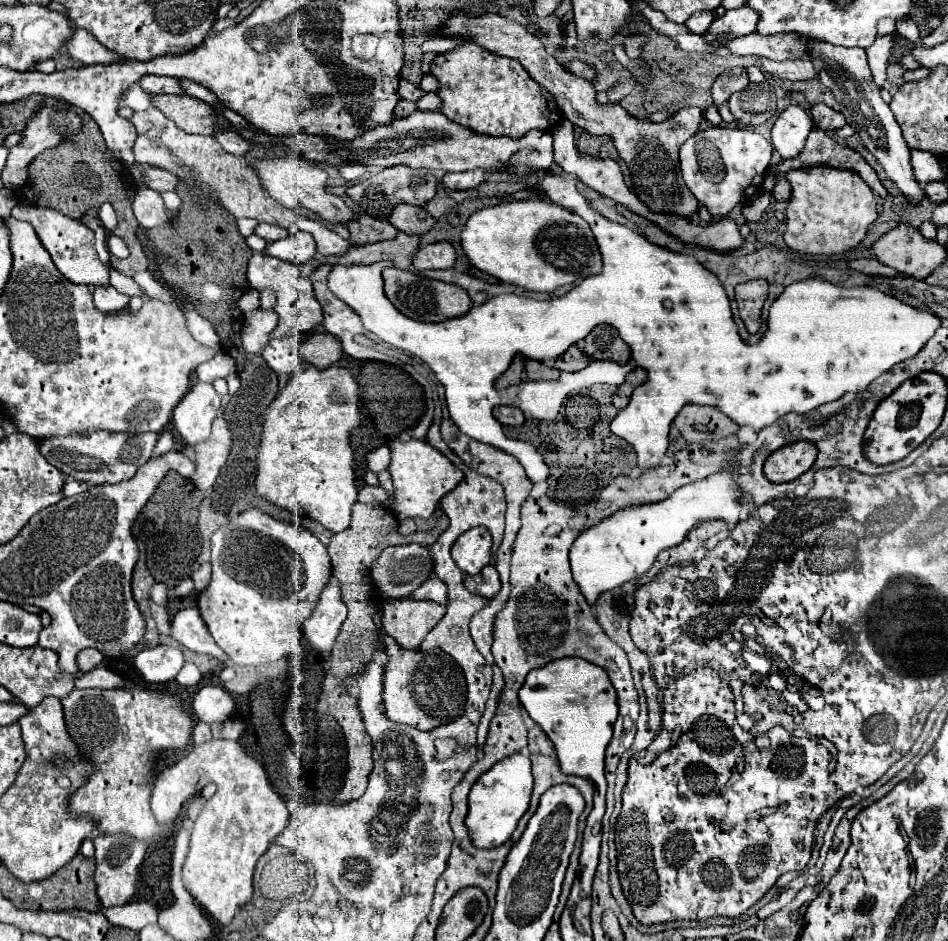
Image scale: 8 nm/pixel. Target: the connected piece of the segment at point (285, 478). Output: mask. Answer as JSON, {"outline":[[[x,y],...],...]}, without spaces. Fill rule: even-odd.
{"outline":[[[308,366],[306,370],[298,372],[288,382],[288,386],[276,396],[274,404],[264,414],[264,432],[262,432],[262,442],[260,442],[260,450],[258,450],[258,474],[256,474],[256,490],[258,490],[258,494],[262,498],[266,498],[268,502],[280,506],[280,508],[288,508],[294,514],[304,514],[304,516],[314,518],[316,522],[320,522],[324,528],[328,528],[332,532],[340,532],[340,530],[348,528],[348,524],[350,524],[350,510],[352,510],[352,504],[356,502],[356,494],[358,494],[356,476],[354,476],[354,454],[352,454],[350,438],[348,436],[350,436],[350,430],[360,424],[360,399],[361,396],[358,396],[358,384],[356,384],[356,380],[352,378],[352,374],[346,368],[330,366],[330,368],[320,370],[316,366]]]}

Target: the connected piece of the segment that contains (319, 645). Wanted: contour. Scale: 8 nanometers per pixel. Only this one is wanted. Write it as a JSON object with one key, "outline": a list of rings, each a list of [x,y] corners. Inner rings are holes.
{"outline":[[[332,576],[318,598],[312,616],[304,624],[304,636],[318,654],[328,654],[346,618],[346,608],[340,600],[340,588]]]}

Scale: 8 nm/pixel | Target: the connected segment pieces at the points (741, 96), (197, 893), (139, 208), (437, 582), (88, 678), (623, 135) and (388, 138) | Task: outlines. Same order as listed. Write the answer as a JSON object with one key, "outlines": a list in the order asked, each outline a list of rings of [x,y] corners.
{"outlines":[[[[768,82],[748,84],[730,96],[728,108],[740,124],[758,126],[776,114],[776,94]]],[[[212,738],[204,744],[194,746],[188,756],[184,756],[180,762],[176,762],[174,766],[170,766],[158,774],[156,786],[152,790],[152,802],[150,802],[152,812],[158,818],[158,822],[164,824],[168,820],[174,820],[180,814],[180,808],[188,800],[188,796],[198,794],[204,788],[204,784],[208,784],[208,782],[214,782],[218,786],[218,790],[216,790],[216,796],[204,804],[204,810],[194,824],[192,838],[190,838],[190,866],[182,868],[182,880],[184,880],[186,890],[196,898],[196,902],[216,922],[230,924],[238,906],[250,902],[254,866],[256,866],[258,858],[274,842],[274,838],[284,830],[284,826],[288,822],[288,808],[286,808],[286,802],[272,788],[264,768],[252,756],[248,756],[238,742],[224,740],[224,738],[218,738],[218,740]]],[[[140,188],[134,198],[134,216],[138,218],[140,226],[154,228],[168,222],[168,214],[164,202],[158,192],[150,188]]],[[[428,578],[420,588],[412,592],[412,598],[416,600],[432,600],[436,604],[446,606],[446,584],[440,578]]],[[[94,668],[90,672],[82,672],[76,680],[74,680],[76,688],[120,688],[126,686],[126,682],[112,670],[108,668]]],[[[458,10],[438,28],[438,34],[444,38],[460,38],[464,42],[476,42],[494,54],[516,58],[528,70],[528,74],[532,74],[536,82],[540,82],[544,88],[548,88],[548,92],[554,94],[558,108],[576,128],[582,128],[590,134],[608,134],[614,140],[618,156],[630,168],[632,184],[634,184],[632,188],[636,196],[652,212],[672,212],[672,214],[682,214],[686,218],[696,212],[698,200],[692,196],[692,192],[688,192],[688,186],[684,184],[680,176],[678,148],[684,140],[688,140],[688,136],[694,136],[694,132],[698,132],[698,124],[704,118],[702,108],[682,108],[670,118],[666,118],[664,122],[654,124],[648,120],[634,118],[620,104],[600,106],[596,102],[596,90],[592,82],[566,72],[556,62],[556,58],[546,52],[538,36],[534,36],[522,24],[512,22],[498,14],[472,16],[470,12]]],[[[430,92],[422,100],[416,102],[418,110],[404,116],[394,118],[390,124],[378,124],[370,128],[362,136],[344,142],[332,136],[322,136],[332,148],[348,162],[348,164],[362,164],[368,168],[390,168],[398,164],[406,164],[410,168],[428,168],[428,170],[442,170],[442,172],[462,172],[474,168],[500,168],[512,166],[514,172],[524,176],[526,172],[534,170],[548,170],[554,164],[552,158],[552,134],[530,130],[524,138],[512,140],[506,136],[478,136],[468,128],[448,120],[442,112],[420,112],[420,110],[438,110],[440,98],[438,94]]]]}

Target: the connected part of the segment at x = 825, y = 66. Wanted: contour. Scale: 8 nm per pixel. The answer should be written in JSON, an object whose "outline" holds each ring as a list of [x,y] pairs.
{"outline":[[[810,42],[810,54],[808,58],[816,64],[818,78],[826,88],[832,90],[836,102],[840,102],[846,110],[842,114],[846,116],[846,122],[860,134],[864,146],[876,156],[880,166],[886,170],[886,174],[892,178],[892,182],[904,192],[904,196],[918,204],[924,196],[920,184],[914,180],[912,166],[910,166],[910,148],[904,144],[902,132],[898,122],[894,120],[894,114],[890,106],[880,98],[880,88],[874,84],[872,72],[868,68],[866,50],[864,48],[836,48],[834,44],[824,42]]]}

